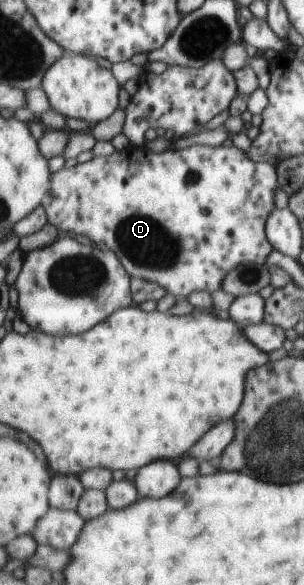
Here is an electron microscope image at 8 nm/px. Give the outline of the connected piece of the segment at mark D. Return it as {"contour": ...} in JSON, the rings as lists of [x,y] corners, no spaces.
{"contour":[[[194,144],[184,149],[170,149],[161,153],[152,153],[145,147],[135,147],[128,145],[121,151],[114,151],[110,156],[93,156],[90,160],[77,163],[73,167],[61,168],[54,172],[51,185],[47,185],[47,193],[43,197],[42,205],[47,217],[47,223],[53,225],[63,235],[72,235],[76,238],[91,243],[103,243],[111,253],[116,253],[118,260],[122,262],[123,269],[131,277],[139,277],[147,281],[153,281],[157,285],[163,287],[167,293],[174,297],[186,299],[189,293],[193,291],[207,291],[213,293],[217,289],[221,289],[223,285],[223,277],[227,277],[227,273],[231,269],[235,269],[237,265],[243,263],[255,263],[257,265],[265,265],[265,259],[272,250],[271,245],[267,243],[267,233],[265,225],[267,217],[273,209],[273,193],[277,189],[278,175],[275,175],[275,169],[270,163],[255,163],[247,157],[247,153],[235,147],[209,147],[207,145]]]}

